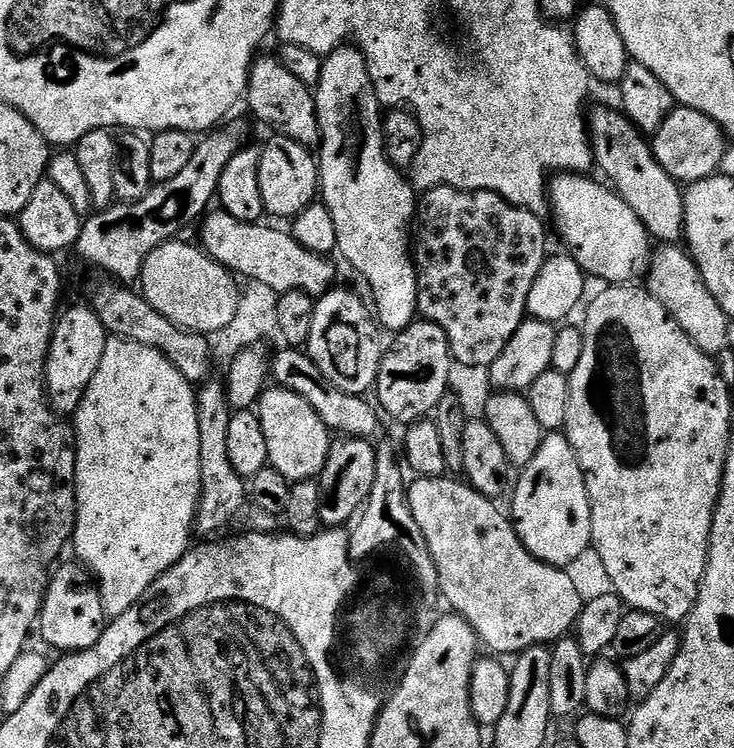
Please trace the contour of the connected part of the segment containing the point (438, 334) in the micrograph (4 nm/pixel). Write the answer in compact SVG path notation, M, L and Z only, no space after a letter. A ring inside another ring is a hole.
M420 318L406 330L395 333L392 345L387 345L380 358L374 396L380 399L383 415L411 426L417 420L431 417L438 402L449 393L449 374L453 359L446 332L429 320ZM388 415L388 416L387 416Z

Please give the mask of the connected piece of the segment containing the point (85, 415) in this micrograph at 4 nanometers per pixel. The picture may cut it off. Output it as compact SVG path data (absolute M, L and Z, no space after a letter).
M109 338L106 350L102 353L102 362L94 378L90 378L90 386L86 386L86 394L82 398L82 406L78 406L74 417L74 435L76 437L76 528L72 531L71 547L76 547L75 559L83 564L100 586L100 597L105 617L115 618L126 614L134 605L140 603L152 583L166 570L173 568L178 561L190 551L193 543L196 507L200 504L202 490L202 462L198 450L198 410L196 409L197 389L178 374L171 362L158 350L150 346L142 346L138 342Z

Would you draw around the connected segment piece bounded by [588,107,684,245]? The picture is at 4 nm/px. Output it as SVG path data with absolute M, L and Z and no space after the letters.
M612 108L591 109L588 134L592 141L592 158L597 169L604 171L603 179L638 214L649 237L661 245L679 245L684 235L684 194L681 185L658 162L651 143L624 115Z

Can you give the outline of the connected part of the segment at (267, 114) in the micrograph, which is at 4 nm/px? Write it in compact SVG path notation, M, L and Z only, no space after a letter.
M275 55L264 56L252 61L248 72L246 105L264 124L269 124L277 136L285 136L302 147L316 150L320 147L320 127L316 117L316 97L313 89L307 88Z

